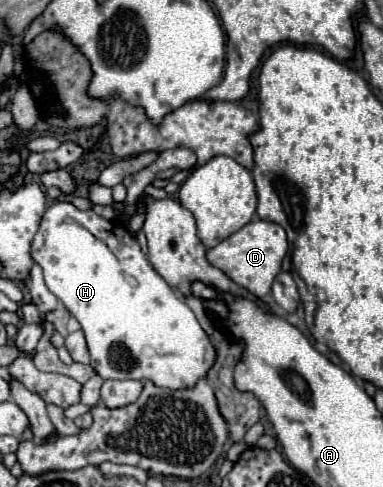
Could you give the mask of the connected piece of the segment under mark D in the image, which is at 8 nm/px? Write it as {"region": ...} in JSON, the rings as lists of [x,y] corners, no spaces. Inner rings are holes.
{"region":[[[254,219],[246,227],[242,227],[234,235],[230,235],[228,239],[224,239],[216,247],[212,247],[206,257],[214,267],[222,269],[236,285],[250,291],[254,297],[262,299],[270,293],[272,283],[274,283],[276,275],[280,273],[286,253],[288,253],[286,231],[278,223]]]}

